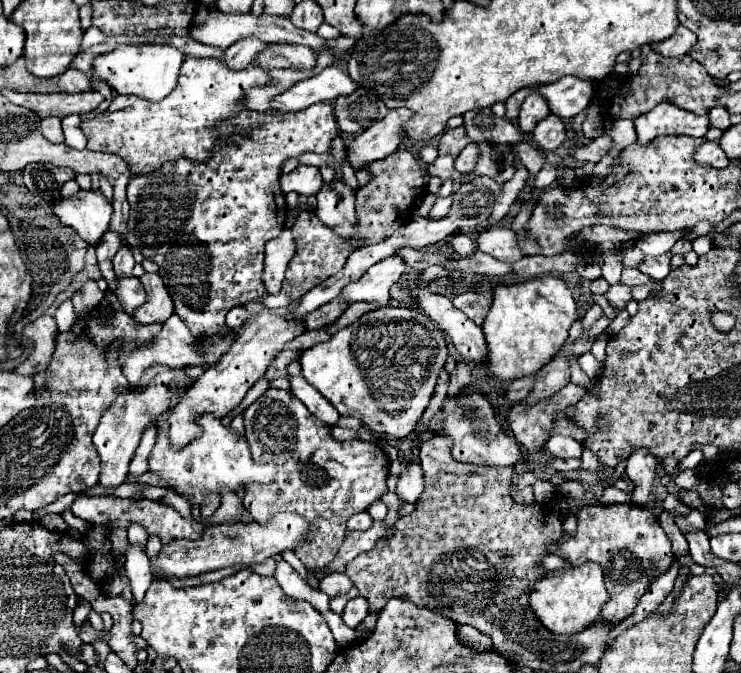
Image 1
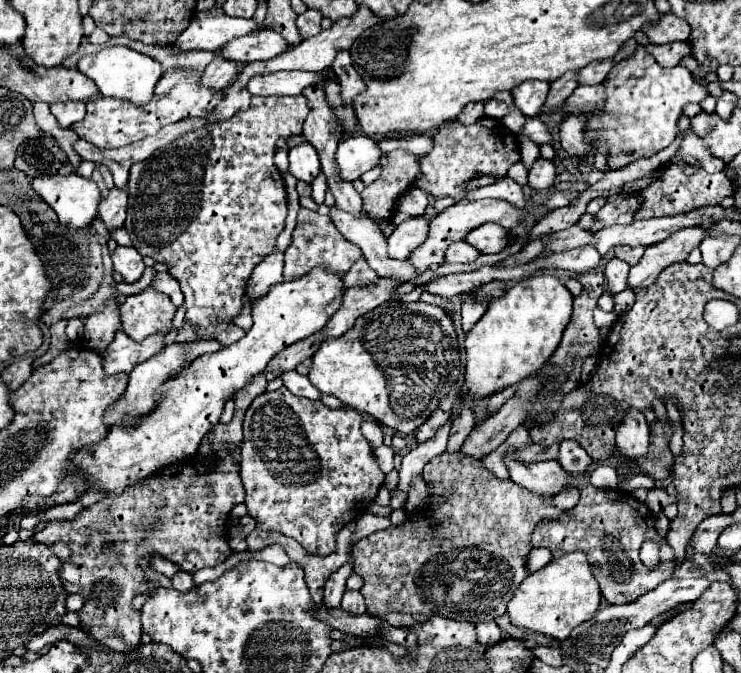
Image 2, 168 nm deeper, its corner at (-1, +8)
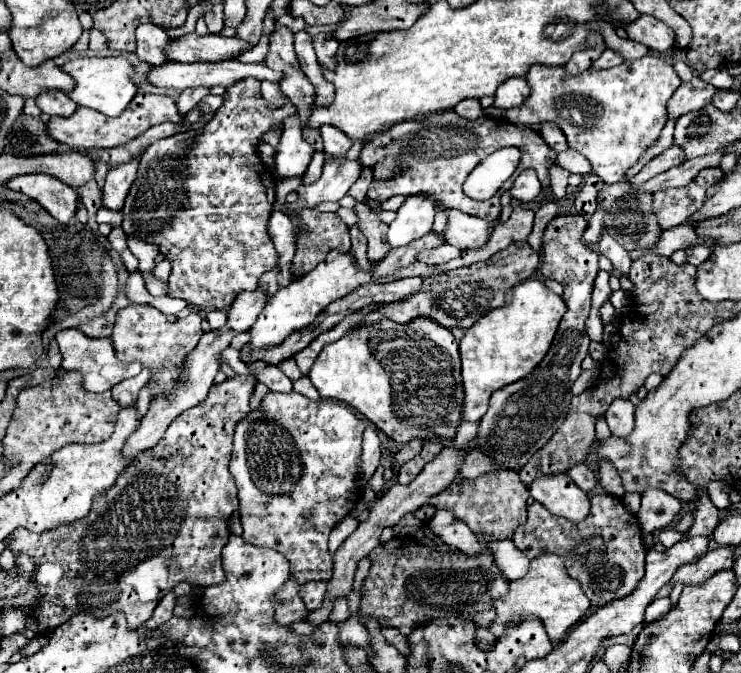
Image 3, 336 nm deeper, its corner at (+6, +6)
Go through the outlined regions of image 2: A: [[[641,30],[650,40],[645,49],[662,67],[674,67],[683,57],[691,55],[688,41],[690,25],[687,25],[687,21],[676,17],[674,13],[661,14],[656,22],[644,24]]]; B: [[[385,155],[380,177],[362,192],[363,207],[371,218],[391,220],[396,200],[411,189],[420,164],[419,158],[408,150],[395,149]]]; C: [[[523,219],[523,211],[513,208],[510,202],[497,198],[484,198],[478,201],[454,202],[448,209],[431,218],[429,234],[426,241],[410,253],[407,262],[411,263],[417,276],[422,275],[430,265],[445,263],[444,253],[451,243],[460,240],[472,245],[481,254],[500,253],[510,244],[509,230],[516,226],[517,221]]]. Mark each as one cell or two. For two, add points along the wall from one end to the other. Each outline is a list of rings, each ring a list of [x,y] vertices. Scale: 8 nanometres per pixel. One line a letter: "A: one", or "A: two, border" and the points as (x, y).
A: two, border (687, 41), (673, 41), (665, 44), (650, 43)
B: one
C: two, border (508, 230), (495, 222), (489, 221), (472, 228), (463, 239)

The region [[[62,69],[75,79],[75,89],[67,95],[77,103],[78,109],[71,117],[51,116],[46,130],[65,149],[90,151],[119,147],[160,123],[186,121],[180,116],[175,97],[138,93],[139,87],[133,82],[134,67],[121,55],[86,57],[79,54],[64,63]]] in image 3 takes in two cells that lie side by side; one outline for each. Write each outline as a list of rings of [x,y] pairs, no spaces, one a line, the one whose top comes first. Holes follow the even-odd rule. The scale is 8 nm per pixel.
[[[81,54],[63,64],[63,71],[66,71],[72,79],[75,79],[75,89],[67,93],[77,106],[95,109],[107,117],[119,117],[128,105],[135,98],[139,87],[133,82],[135,70],[132,63],[125,57],[86,57]]]
[[[138,92],[128,105],[127,110],[123,111],[123,114],[119,117],[107,117],[107,115],[95,111],[95,109],[78,106],[71,117],[51,116],[50,118],[46,125],[47,134],[65,149],[82,151],[119,147],[131,142],[132,139],[136,139],[139,135],[155,125],[160,125],[160,123],[179,124],[186,121],[184,116],[180,116],[175,97]]]

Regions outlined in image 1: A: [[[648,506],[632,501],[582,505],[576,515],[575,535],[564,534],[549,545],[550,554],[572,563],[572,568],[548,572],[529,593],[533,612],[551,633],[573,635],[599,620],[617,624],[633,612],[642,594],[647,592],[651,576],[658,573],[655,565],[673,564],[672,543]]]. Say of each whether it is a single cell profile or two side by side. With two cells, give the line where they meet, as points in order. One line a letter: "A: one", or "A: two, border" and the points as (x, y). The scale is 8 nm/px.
A: two, border (572, 566), (593, 561), (600, 567), (609, 598), (600, 609), (599, 619)

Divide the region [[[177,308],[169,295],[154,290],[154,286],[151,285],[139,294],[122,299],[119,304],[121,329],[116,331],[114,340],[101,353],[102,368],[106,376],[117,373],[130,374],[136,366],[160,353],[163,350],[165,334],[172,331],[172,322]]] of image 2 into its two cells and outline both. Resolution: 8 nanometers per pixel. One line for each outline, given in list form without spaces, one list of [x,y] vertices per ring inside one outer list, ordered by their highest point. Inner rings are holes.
[[[150,285],[139,294],[120,301],[121,331],[137,342],[155,333],[170,333],[177,308],[169,295],[154,290]]]
[[[118,329],[114,340],[101,353],[103,372],[106,376],[117,373],[130,374],[136,366],[145,363],[163,350],[164,338],[165,334],[155,333],[146,337],[144,341],[137,342]]]

